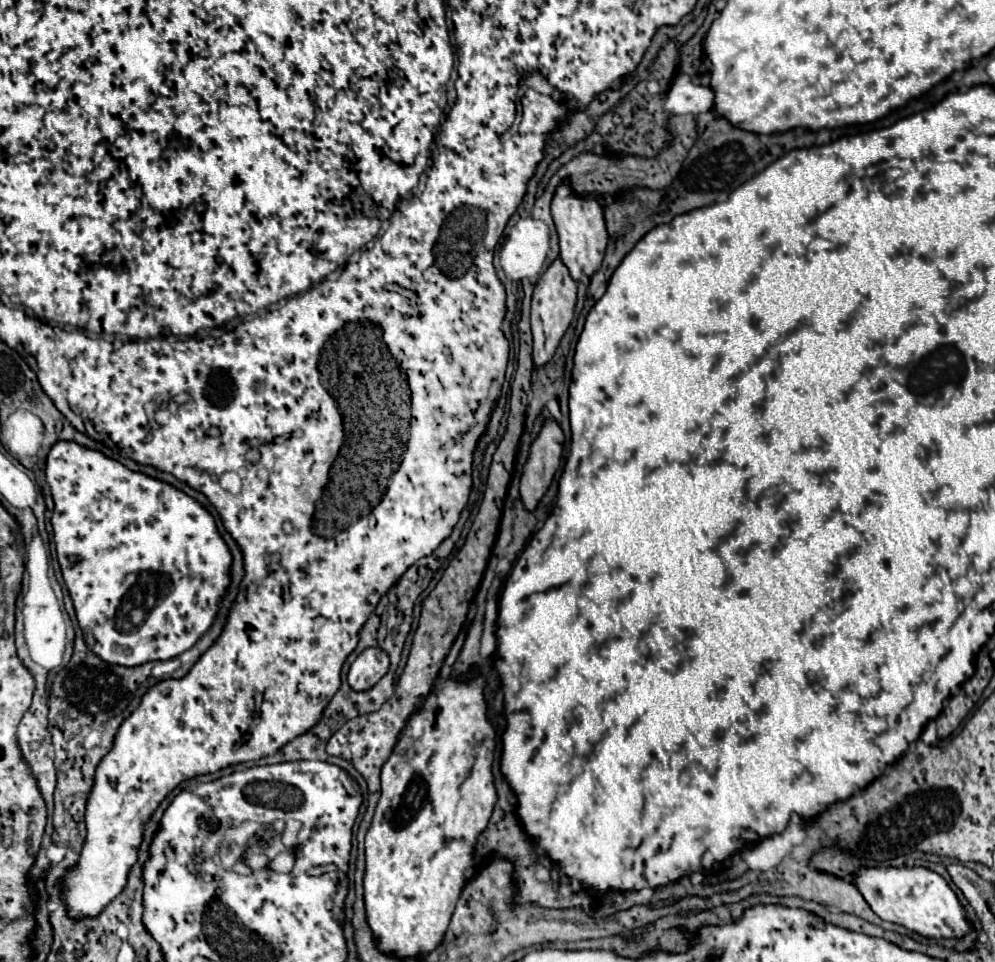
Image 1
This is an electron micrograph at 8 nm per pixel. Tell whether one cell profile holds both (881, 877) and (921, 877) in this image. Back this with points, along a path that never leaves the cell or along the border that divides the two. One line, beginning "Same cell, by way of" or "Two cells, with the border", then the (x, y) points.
Same cell, by way of (901, 876)

